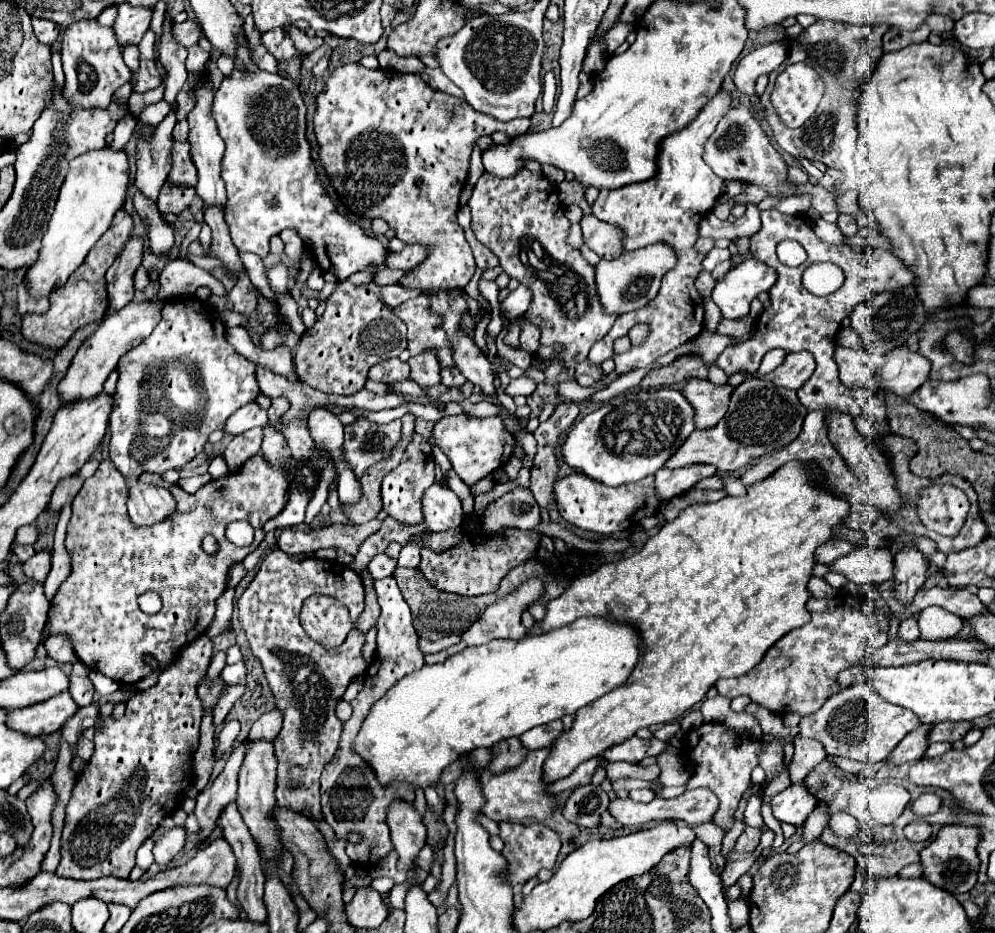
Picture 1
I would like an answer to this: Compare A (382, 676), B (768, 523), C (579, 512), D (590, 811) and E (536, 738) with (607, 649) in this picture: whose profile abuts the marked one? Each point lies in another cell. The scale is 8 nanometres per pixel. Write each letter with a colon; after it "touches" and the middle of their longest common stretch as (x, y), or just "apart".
A: touches (382, 696)
B: touches (616, 622)
C: apart
D: apart
E: touches (538, 725)

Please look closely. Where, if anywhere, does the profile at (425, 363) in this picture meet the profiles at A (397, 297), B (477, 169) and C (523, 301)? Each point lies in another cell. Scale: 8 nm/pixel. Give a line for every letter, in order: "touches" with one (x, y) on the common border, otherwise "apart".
A: apart
B: apart
C: apart

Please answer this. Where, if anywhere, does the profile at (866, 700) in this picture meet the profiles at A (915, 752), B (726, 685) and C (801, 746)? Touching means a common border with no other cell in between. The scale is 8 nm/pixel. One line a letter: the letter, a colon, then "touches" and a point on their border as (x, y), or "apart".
A: touches (902, 739)
B: touches (823, 704)
C: touches (816, 740)

